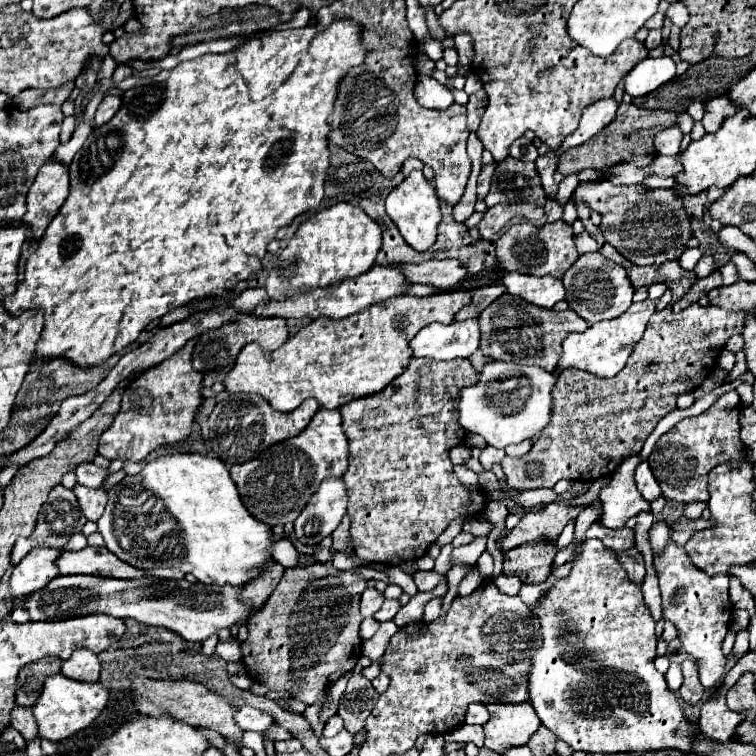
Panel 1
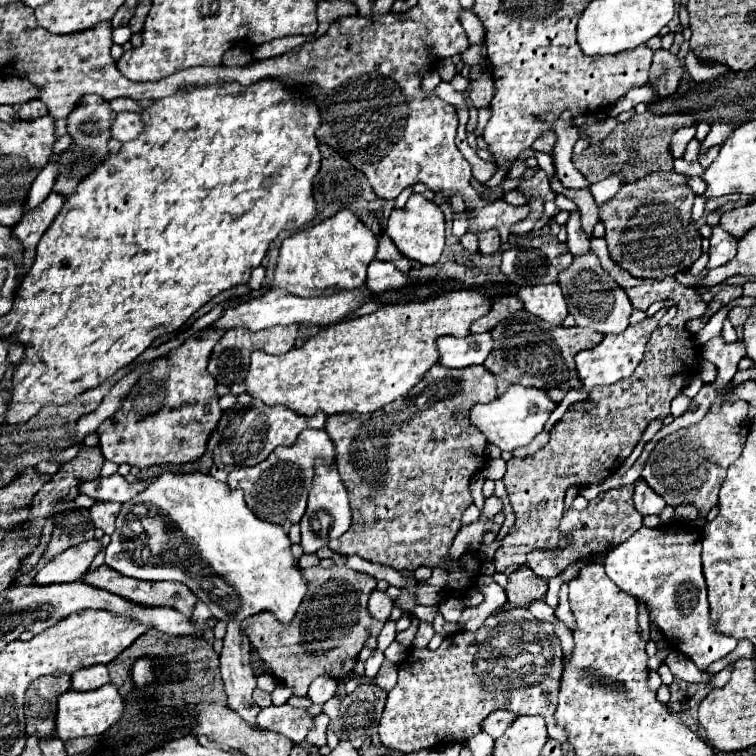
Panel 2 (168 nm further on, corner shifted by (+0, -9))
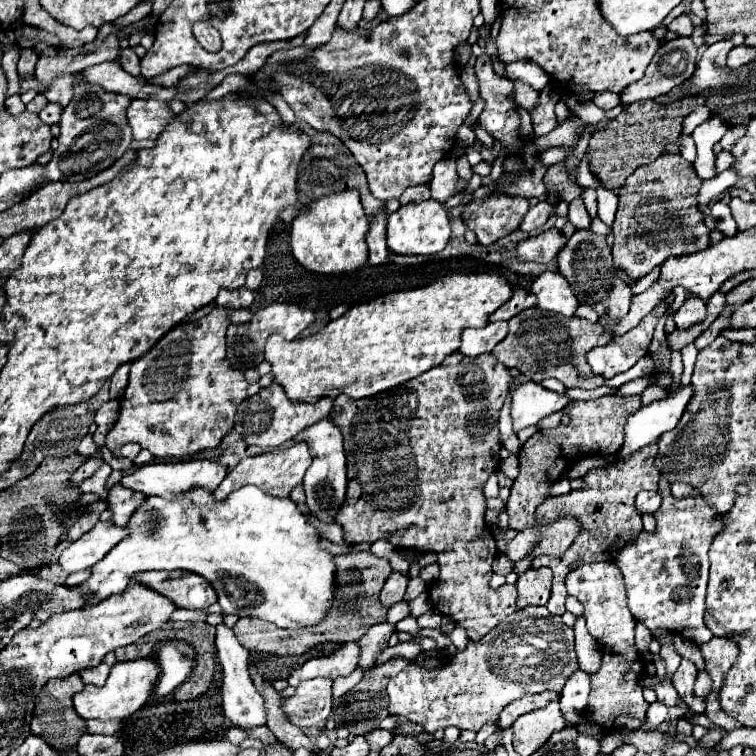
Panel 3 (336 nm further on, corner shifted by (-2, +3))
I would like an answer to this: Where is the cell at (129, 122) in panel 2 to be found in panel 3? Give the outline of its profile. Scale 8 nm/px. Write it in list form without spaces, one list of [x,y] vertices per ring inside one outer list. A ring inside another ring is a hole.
[[[133,100],[127,112],[135,140],[155,140],[173,120],[173,110],[159,100]]]

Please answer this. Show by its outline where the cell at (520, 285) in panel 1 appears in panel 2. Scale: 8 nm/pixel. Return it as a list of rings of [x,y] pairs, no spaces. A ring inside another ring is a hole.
[[[541,284],[541,286],[523,286],[517,296],[523,302],[523,308],[533,316],[559,326],[567,316],[567,304],[559,284]]]

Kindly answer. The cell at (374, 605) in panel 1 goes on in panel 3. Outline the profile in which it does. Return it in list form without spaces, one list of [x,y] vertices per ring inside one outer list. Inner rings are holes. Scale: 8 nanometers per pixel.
[[[393,572],[393,574],[389,576],[389,580],[385,582],[385,588],[381,590],[381,602],[383,602],[387,608],[393,606],[393,604],[397,604],[397,602],[401,602],[403,596],[405,596],[407,584],[409,584],[409,578],[407,578],[405,574]]]

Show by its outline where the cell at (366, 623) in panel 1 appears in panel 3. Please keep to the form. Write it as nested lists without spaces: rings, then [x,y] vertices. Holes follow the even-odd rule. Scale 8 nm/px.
[[[357,642],[341,644],[329,656],[307,660],[301,668],[297,668],[289,676],[289,684],[299,686],[303,680],[311,680],[311,678],[317,678],[317,676],[323,676],[323,678],[349,676],[355,670],[355,666],[357,666]]]

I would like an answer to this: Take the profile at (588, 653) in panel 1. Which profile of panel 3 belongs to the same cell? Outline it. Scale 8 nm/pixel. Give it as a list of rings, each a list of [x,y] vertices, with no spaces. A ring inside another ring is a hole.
[[[593,562],[571,570],[565,578],[569,596],[575,596],[585,608],[585,620],[589,634],[603,646],[603,664],[597,674],[591,676],[591,696],[587,712],[595,714],[595,722],[605,730],[635,730],[645,722],[649,704],[643,700],[643,664],[635,648],[635,624],[627,606],[627,592],[621,570],[613,562]]]

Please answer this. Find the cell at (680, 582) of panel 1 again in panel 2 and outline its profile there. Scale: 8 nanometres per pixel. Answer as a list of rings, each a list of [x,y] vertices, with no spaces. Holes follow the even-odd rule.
[[[659,526],[651,530],[637,530],[629,540],[623,544],[615,546],[611,552],[607,552],[605,560],[605,572],[615,584],[623,590],[629,592],[633,598],[643,600],[649,608],[649,618],[655,626],[659,626],[663,638],[679,652],[687,654],[699,670],[707,670],[709,664],[715,660],[721,660],[727,656],[737,640],[733,636],[721,634],[711,620],[709,614],[709,602],[707,602],[707,588],[705,588],[705,578],[701,572],[701,532],[685,532],[677,530],[675,526]]]

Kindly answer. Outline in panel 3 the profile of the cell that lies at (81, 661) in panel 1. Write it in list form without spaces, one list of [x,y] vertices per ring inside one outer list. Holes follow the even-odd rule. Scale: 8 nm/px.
[[[109,652],[97,668],[89,668],[89,670],[81,672],[79,676],[81,676],[81,680],[83,680],[85,684],[103,686],[103,684],[105,684],[105,680],[107,680],[107,676],[109,676],[109,670],[111,670],[111,666],[113,666],[115,662],[117,662],[117,660],[115,660],[115,654],[113,654],[113,652]]]

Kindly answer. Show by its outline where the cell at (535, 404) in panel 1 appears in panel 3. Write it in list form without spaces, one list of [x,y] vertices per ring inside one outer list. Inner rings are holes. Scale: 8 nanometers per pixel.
[[[525,382],[519,384],[513,390],[513,404],[511,404],[511,416],[513,416],[513,428],[515,432],[537,424],[545,416],[551,416],[553,412],[563,410],[571,398],[567,394],[557,394],[541,384]]]

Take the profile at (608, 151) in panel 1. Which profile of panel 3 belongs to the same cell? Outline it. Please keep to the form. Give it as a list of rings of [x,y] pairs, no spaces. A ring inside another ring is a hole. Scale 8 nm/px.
[[[685,98],[667,106],[661,106],[653,100],[641,100],[635,104],[629,104],[627,110],[623,110],[617,118],[609,120],[609,124],[601,130],[597,130],[591,140],[591,172],[603,182],[605,188],[615,190],[621,188],[627,180],[627,176],[637,170],[643,164],[653,162],[663,154],[663,144],[677,142],[683,128],[683,118],[691,114],[691,110],[697,106],[695,98]]]

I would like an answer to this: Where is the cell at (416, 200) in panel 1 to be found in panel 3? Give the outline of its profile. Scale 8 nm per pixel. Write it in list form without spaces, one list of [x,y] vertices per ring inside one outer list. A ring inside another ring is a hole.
[[[425,200],[419,204],[401,206],[397,212],[389,214],[387,224],[387,244],[393,254],[437,254],[441,252],[451,236],[451,226],[447,218],[447,210],[437,200]]]

